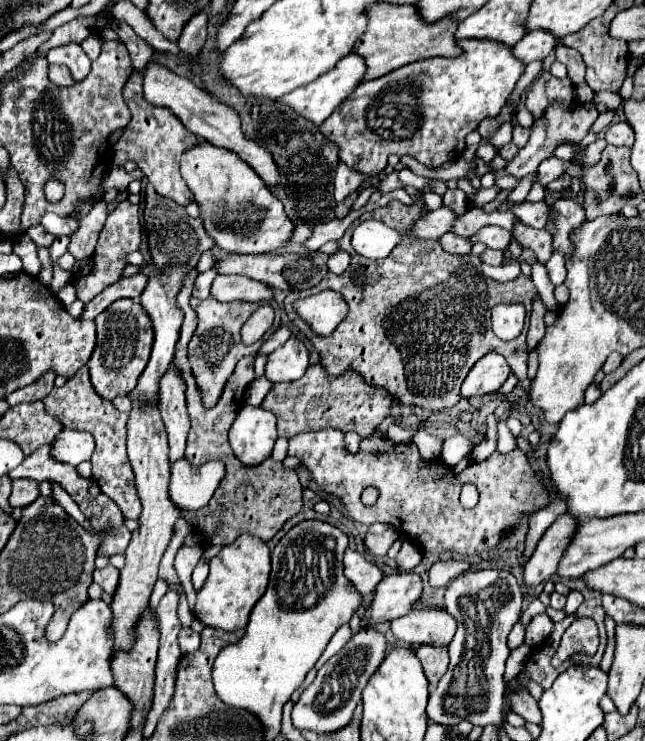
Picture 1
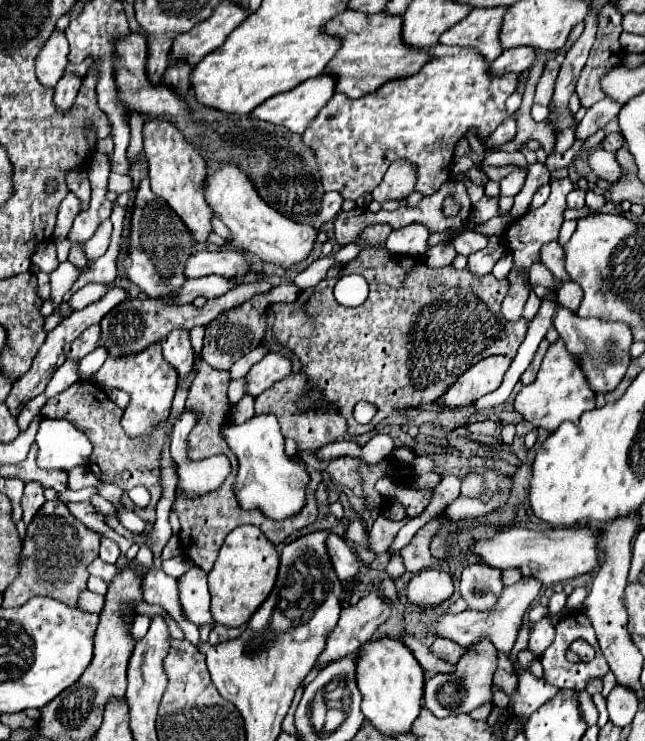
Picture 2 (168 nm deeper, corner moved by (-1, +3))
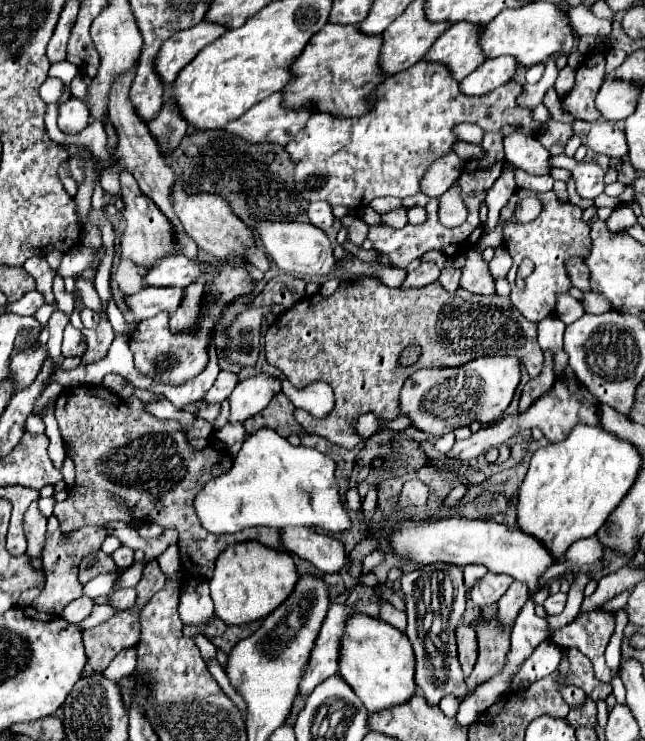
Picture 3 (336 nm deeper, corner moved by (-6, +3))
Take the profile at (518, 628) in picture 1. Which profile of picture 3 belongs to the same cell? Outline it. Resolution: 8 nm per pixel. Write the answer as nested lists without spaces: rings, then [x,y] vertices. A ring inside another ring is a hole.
[[[558,684],[558,686],[560,686],[562,698],[564,698],[572,708],[578,706],[580,702],[584,702],[584,698],[586,698],[584,690],[580,690],[580,688],[576,688],[576,686],[568,686],[568,684]]]

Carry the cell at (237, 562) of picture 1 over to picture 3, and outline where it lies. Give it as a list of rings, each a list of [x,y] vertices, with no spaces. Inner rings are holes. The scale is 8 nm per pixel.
[[[238,542],[228,546],[216,562],[216,570],[210,580],[214,614],[226,624],[250,624],[262,620],[288,598],[296,582],[298,572],[288,552],[262,546],[262,542]]]

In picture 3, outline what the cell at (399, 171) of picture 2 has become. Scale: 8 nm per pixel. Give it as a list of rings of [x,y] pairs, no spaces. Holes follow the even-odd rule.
[[[378,198],[370,204],[378,214],[384,214],[384,212],[390,212],[392,208],[398,208],[402,206],[402,200],[400,198]]]

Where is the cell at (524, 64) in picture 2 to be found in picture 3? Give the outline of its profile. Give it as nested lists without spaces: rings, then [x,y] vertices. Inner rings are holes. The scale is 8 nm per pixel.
[[[494,58],[478,66],[470,76],[460,82],[460,90],[470,96],[482,96],[514,78],[518,62],[514,58]]]

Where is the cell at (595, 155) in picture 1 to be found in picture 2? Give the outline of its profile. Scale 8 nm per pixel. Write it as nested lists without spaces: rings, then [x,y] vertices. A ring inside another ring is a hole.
[[[597,148],[597,150],[591,152],[589,164],[591,164],[593,172],[599,174],[603,180],[619,182],[621,176],[623,176],[623,168],[619,166],[615,154],[613,154],[613,152],[607,152],[607,150],[603,150],[603,148]]]

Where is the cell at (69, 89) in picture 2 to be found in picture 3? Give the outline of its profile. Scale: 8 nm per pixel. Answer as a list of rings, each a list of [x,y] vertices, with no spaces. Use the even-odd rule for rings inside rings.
[[[68,98],[58,104],[58,128],[62,132],[80,132],[88,126],[88,110],[80,98]]]

